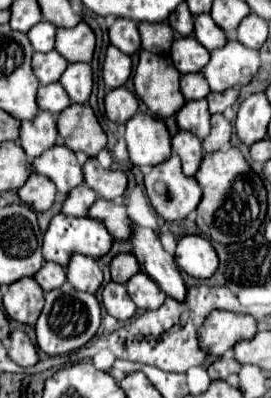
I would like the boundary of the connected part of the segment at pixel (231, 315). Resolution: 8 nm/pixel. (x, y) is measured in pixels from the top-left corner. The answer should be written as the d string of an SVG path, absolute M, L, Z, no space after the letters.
M213 310L197 330L197 336L203 352L219 358L223 356L223 352L231 350L235 342L249 340L255 332L255 318L227 310Z

